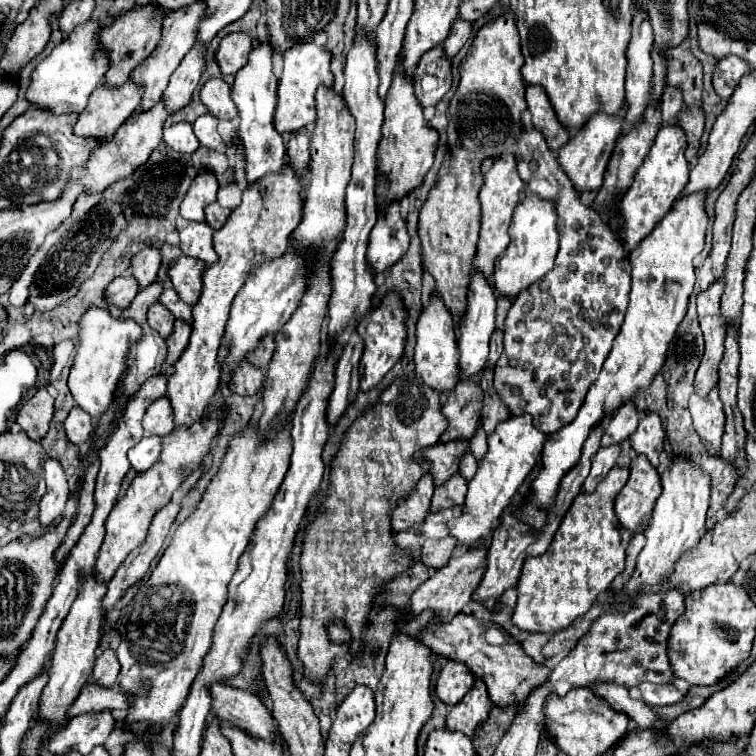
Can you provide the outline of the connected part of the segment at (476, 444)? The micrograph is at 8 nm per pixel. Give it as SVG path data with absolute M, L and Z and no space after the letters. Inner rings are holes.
M480 426L478 430L476 430L476 434L474 434L474 438L470 440L470 452L474 454L474 458L476 460L482 460L484 456L486 456L486 452L488 452L488 442L486 442L486 432L484 432L484 428Z

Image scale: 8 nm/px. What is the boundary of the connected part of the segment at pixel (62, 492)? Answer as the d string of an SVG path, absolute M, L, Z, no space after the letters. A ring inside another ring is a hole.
M56 458L44 460L44 472L46 472L48 492L44 494L44 498L40 502L38 518L40 518L40 522L50 524L52 520L56 520L64 512L66 500L70 496L70 488L68 488L66 474L64 474L64 470Z

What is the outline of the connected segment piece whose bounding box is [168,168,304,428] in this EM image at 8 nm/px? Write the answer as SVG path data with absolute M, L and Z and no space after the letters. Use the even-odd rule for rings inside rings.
M286 168L282 174L272 174L272 176L266 176L264 180L258 180L256 184L250 184L242 196L242 204L236 210L232 210L224 228L214 232L214 246L216 246L216 254L220 256L220 260L212 266L206 266L202 296L192 306L194 326L192 326L190 344L184 350L184 354L180 356L180 360L174 364L174 374L170 376L170 384L168 384L168 398L174 408L174 424L176 426L190 428L190 424L196 424L204 416L204 408L208 406L208 400L216 394L216 386L220 382L220 366L216 364L216 360L218 360L218 348L220 348L220 340L224 336L232 300L236 298L236 294L240 292L244 282L248 280L254 266L280 258L286 252L288 242L290 242L290 232L300 222L302 198L304 198L304 180L296 178L294 172L290 168Z

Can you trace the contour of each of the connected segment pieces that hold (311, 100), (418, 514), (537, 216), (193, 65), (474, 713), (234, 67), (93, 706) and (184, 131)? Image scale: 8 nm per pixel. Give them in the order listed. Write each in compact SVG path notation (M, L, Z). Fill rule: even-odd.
M314 42L296 44L284 52L284 70L278 86L278 108L276 108L276 130L298 132L300 128L316 122L316 90L318 86L332 86L334 74L330 70L332 54L326 48L316 46Z
M432 474L422 476L422 480L414 488L412 496L408 496L406 502L398 504L396 514L392 514L392 530L402 532L402 530L418 528L422 524L422 520L426 518L426 514L428 514L432 494L434 494L434 478L432 478Z
M526 194L522 204L518 204L516 214L510 224L510 246L496 258L494 286L500 296L516 298L524 288L538 282L546 272L552 270L558 252L558 232L554 204L546 204L534 194Z
M196 42L190 52L182 58L180 66L174 70L170 84L162 96L170 114L184 108L190 102L192 92L196 90L202 72L206 70L206 44Z
M476 678L472 690L456 706L450 708L446 718L446 728L460 730L466 736L472 736L476 728L488 718L490 708L492 708L492 702L488 698L486 684L480 678Z
M244 32L228 34L216 52L218 66L222 74L236 74L248 62L248 54L252 50L252 38Z
M86 684L84 692L80 692L80 700L72 704L72 716L80 712L92 712L92 710L126 710L128 702L124 700L124 694L120 692L120 686L112 688L100 688L96 684Z
M178 122L178 124L168 124L164 128L164 142L182 154L194 154L200 146L198 138L192 132L192 124L188 122Z

